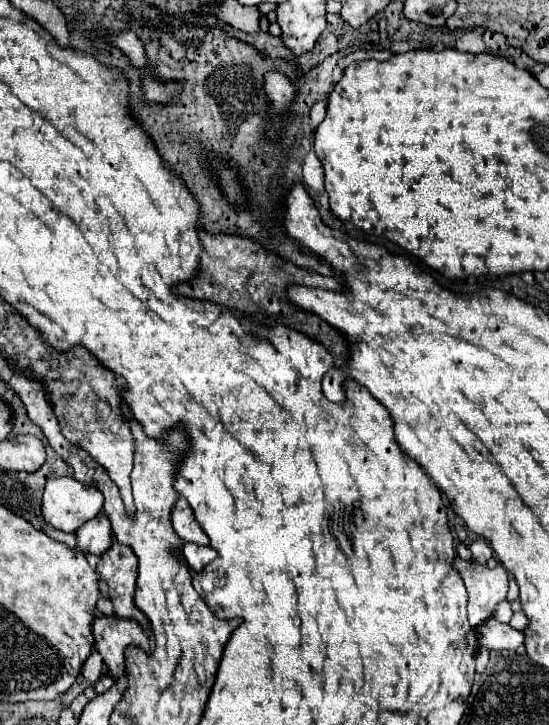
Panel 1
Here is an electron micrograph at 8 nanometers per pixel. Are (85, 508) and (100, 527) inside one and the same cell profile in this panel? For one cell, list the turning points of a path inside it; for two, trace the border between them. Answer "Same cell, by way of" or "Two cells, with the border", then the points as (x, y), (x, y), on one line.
Two cells, with the border (76, 533), (76, 530), (80, 526), (82, 526), (82, 524), (88, 523), (88, 520), (92, 520), (92, 518), (95, 518), (102, 510)

